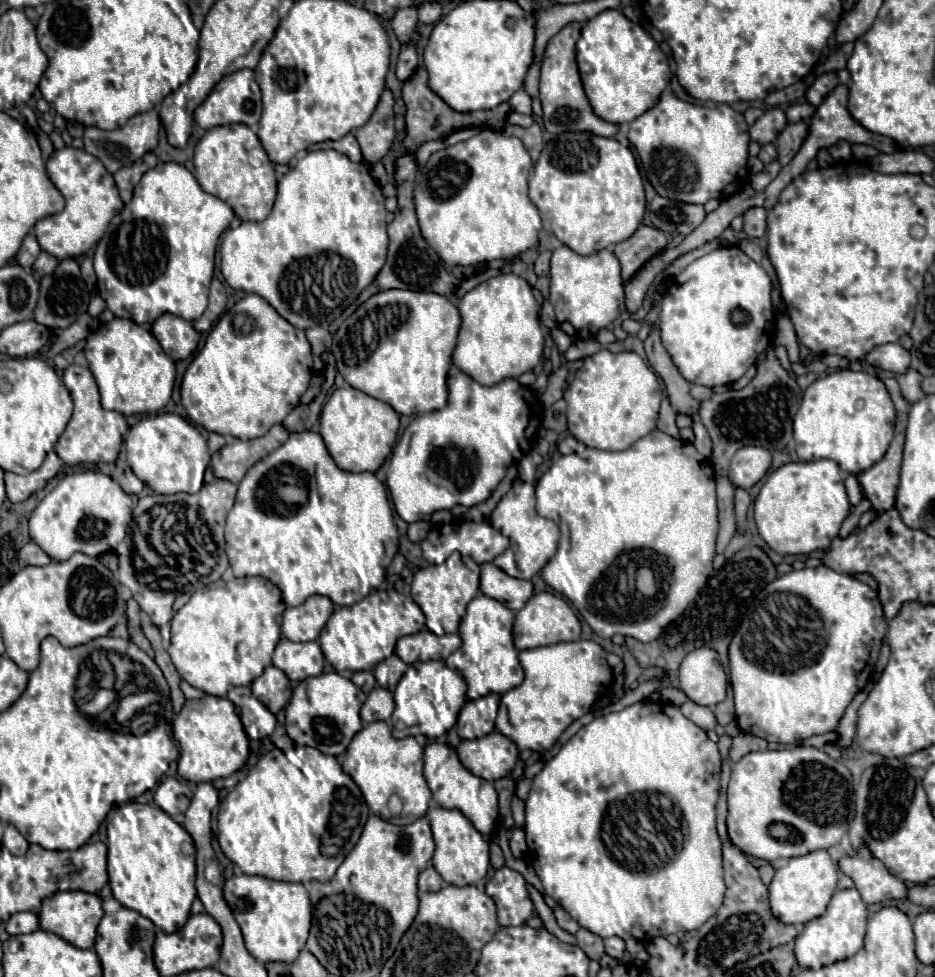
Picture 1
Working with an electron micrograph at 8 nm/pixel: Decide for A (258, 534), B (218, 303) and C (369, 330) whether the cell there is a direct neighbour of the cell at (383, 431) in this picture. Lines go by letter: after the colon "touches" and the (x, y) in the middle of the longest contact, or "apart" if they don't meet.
A: touches (334, 460)
B: apart
C: touches (375, 398)

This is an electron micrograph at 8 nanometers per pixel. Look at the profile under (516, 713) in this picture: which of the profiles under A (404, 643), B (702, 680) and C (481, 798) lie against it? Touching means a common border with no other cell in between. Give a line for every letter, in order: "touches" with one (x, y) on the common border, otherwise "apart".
A: apart
B: apart
C: apart

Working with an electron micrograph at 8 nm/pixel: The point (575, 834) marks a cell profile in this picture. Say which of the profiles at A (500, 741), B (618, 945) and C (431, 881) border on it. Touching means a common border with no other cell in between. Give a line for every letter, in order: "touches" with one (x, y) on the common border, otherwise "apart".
A: apart
B: touches (615, 936)
C: apart

